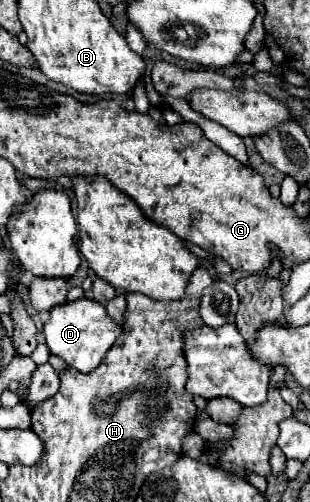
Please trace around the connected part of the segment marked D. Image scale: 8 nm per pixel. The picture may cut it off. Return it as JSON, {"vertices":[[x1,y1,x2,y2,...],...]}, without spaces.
{"vertices":[[88,298,54,306,50,310,48,322,44,324,44,340,50,348,50,354,62,358,70,368,76,368,78,372,94,370,102,362,106,350,114,344,120,332,122,326,108,316,106,308,100,302]]}

